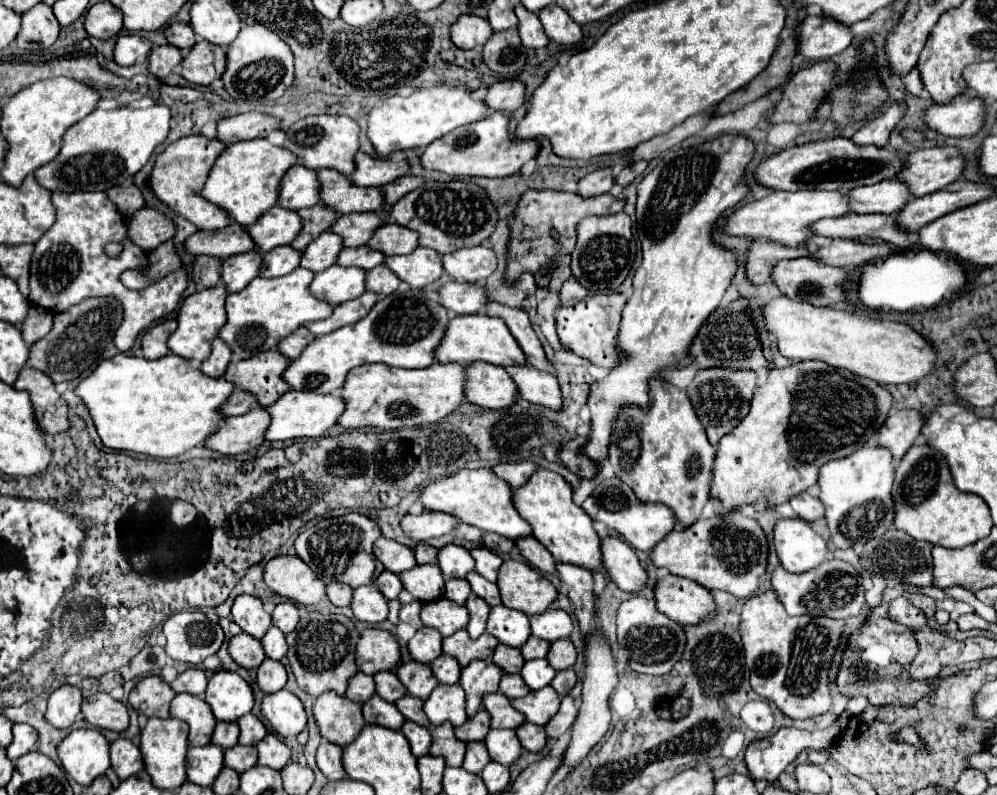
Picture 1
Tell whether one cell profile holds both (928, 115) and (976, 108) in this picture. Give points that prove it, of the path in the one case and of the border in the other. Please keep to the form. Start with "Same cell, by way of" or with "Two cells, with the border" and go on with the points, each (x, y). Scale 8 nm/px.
Same cell, by way of (952, 113)

